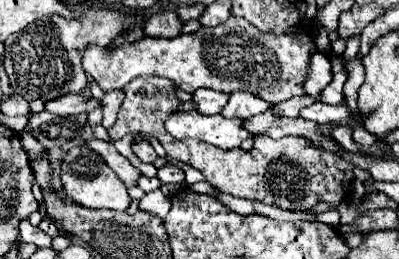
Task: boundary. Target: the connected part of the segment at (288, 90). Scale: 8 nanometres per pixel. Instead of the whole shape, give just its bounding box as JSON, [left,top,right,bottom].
[84,17,316,103]

